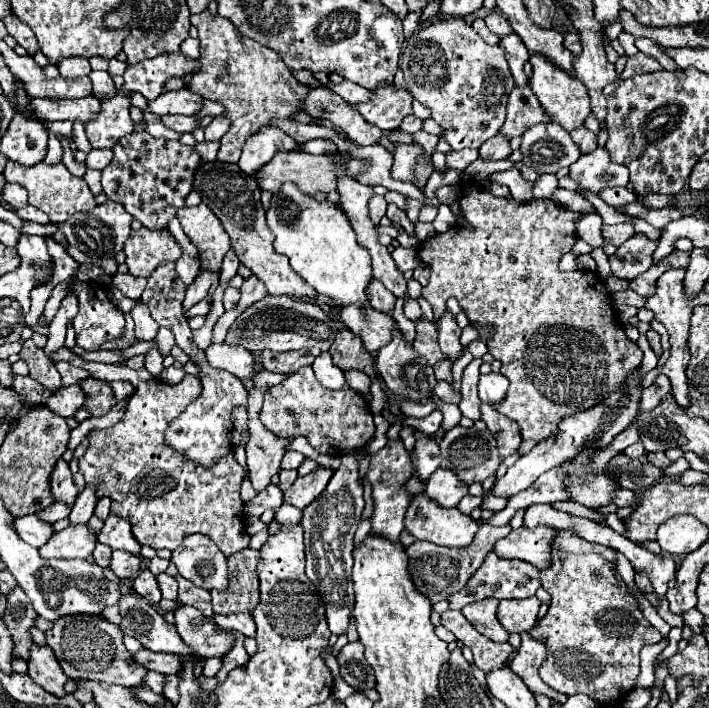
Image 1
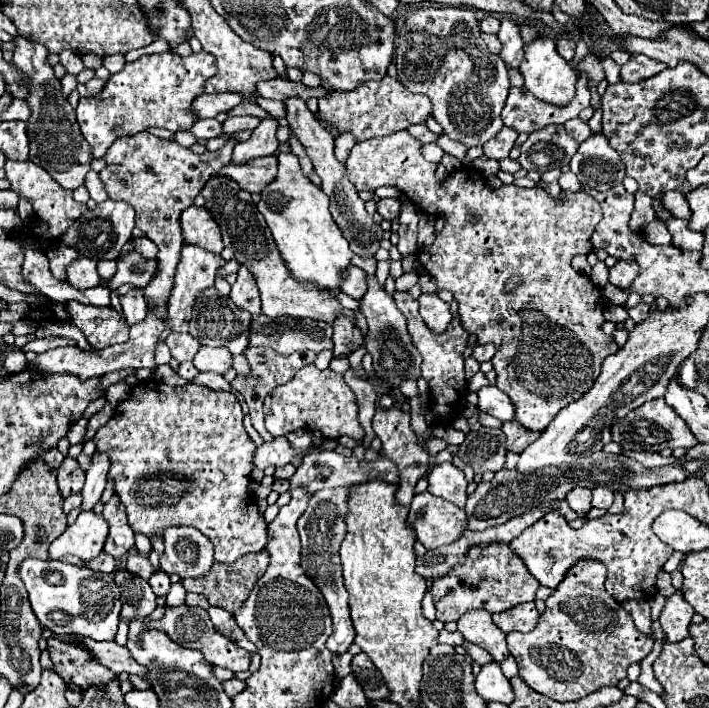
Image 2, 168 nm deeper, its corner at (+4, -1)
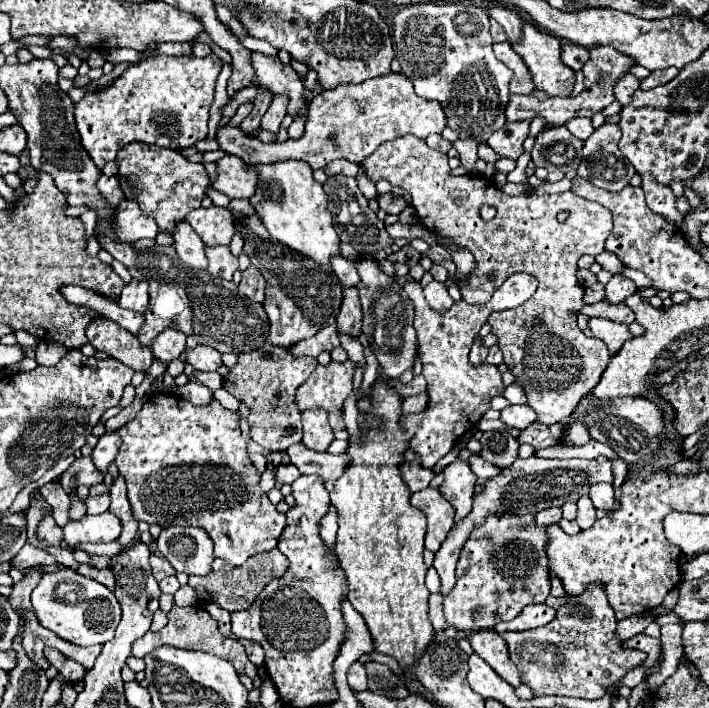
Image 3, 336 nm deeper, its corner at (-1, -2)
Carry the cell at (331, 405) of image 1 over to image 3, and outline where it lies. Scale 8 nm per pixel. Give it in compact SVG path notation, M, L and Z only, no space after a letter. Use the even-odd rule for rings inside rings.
M350 360L346 362L330 362L328 366L316 366L310 380L306 380L296 390L294 404L300 408L300 412L306 412L310 408L324 408L330 418L330 426L334 432L344 430L344 414L342 404L352 392L352 376L354 376L354 364Z

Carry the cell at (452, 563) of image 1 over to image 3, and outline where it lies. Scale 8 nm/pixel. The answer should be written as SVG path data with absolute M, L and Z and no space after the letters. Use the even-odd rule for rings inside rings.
M554 506L554 508L548 508L548 510L542 510L542 512L538 512L538 514L534 516L534 522L536 522L538 526L548 526L548 524L554 524L554 522L558 522L560 518L562 518L562 508Z

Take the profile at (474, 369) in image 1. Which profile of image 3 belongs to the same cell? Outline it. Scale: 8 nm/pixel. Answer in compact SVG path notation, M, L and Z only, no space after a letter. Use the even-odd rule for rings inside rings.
M476 340L474 346L472 346L472 350L470 350L470 362L472 362L474 366L480 366L480 364L486 360L486 354L488 354L488 350Z

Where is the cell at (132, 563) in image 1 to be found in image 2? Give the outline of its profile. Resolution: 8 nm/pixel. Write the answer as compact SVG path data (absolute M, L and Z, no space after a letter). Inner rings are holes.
M131 553L127 557L127 569L143 579L149 579L155 573L155 567L149 563L149 559L145 555L137 555L137 553Z

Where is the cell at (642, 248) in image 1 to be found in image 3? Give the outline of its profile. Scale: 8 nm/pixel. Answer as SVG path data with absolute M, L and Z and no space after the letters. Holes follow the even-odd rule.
M616 274L616 276L612 276L612 280L606 284L606 300L608 300L608 302L614 302L614 304L620 304L620 302L624 302L628 296L632 296L636 290L638 290L638 288L636 288L636 284L634 284L630 278L626 278L626 276L622 276L622 274Z

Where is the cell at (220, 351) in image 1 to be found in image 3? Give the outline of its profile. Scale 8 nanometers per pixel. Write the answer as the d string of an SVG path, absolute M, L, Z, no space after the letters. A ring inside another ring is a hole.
M196 346L188 352L188 362L202 372L212 372L222 366L222 354L210 346Z

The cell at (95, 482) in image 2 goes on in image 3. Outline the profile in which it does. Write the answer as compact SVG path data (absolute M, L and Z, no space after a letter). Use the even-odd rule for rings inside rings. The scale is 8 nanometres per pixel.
M116 432L112 434L104 434L100 436L98 444L94 446L92 450L92 460L94 460L94 466L102 472L102 474L108 474L108 466L114 462L118 450L120 450L120 436Z

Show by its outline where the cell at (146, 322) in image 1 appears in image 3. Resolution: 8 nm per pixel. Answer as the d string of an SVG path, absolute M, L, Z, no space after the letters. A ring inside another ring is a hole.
M132 280L130 284L124 286L124 290L122 290L120 298L118 298L118 304L122 308L128 308L128 310L144 314L146 308L148 308L148 300L150 300L150 296L148 296L148 284Z

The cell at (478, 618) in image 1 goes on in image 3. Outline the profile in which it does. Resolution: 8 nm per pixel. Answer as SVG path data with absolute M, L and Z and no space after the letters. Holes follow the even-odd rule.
M492 628L470 630L466 636L474 648L474 652L488 662L510 686L520 686L520 674L516 664L510 660L506 640Z

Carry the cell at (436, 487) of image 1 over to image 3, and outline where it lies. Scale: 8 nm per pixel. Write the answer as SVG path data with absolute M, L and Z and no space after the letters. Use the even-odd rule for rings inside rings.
M456 460L448 464L442 474L444 482L438 490L456 508L456 520L460 520L472 508L476 474L470 470L470 464L466 460Z

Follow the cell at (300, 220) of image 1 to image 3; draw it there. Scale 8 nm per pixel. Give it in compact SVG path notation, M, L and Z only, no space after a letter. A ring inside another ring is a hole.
M286 160L276 164L258 164L256 170L258 186L250 202L254 204L254 210L262 218L270 236L276 236L278 242L314 260L318 266L326 266L334 256L338 256L340 238L334 230L334 220L328 210L322 184L312 178L312 168L306 162Z

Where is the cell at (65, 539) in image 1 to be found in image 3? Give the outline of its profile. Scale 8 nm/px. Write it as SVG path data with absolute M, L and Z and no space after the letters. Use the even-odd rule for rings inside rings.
M104 512L98 516L84 516L82 520L68 522L64 526L64 540L72 550L76 550L80 544L114 542L120 530L120 520L114 514Z

